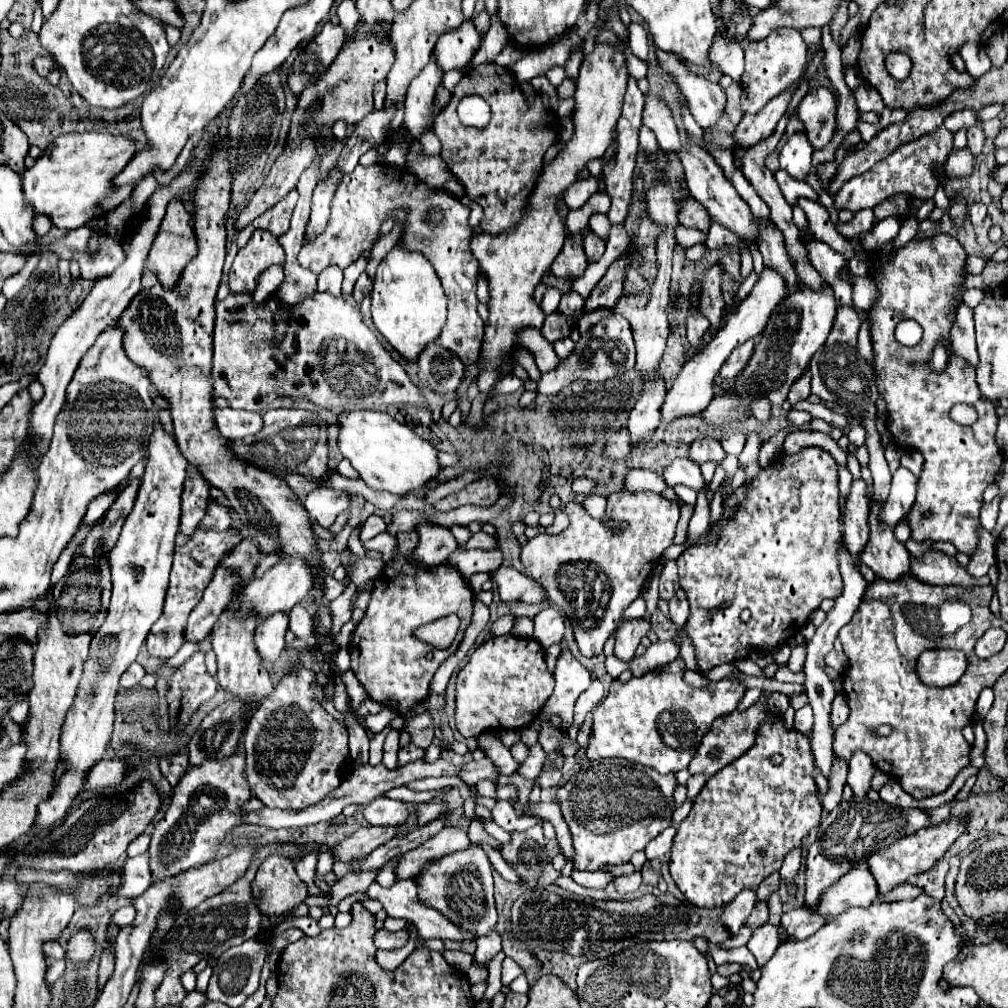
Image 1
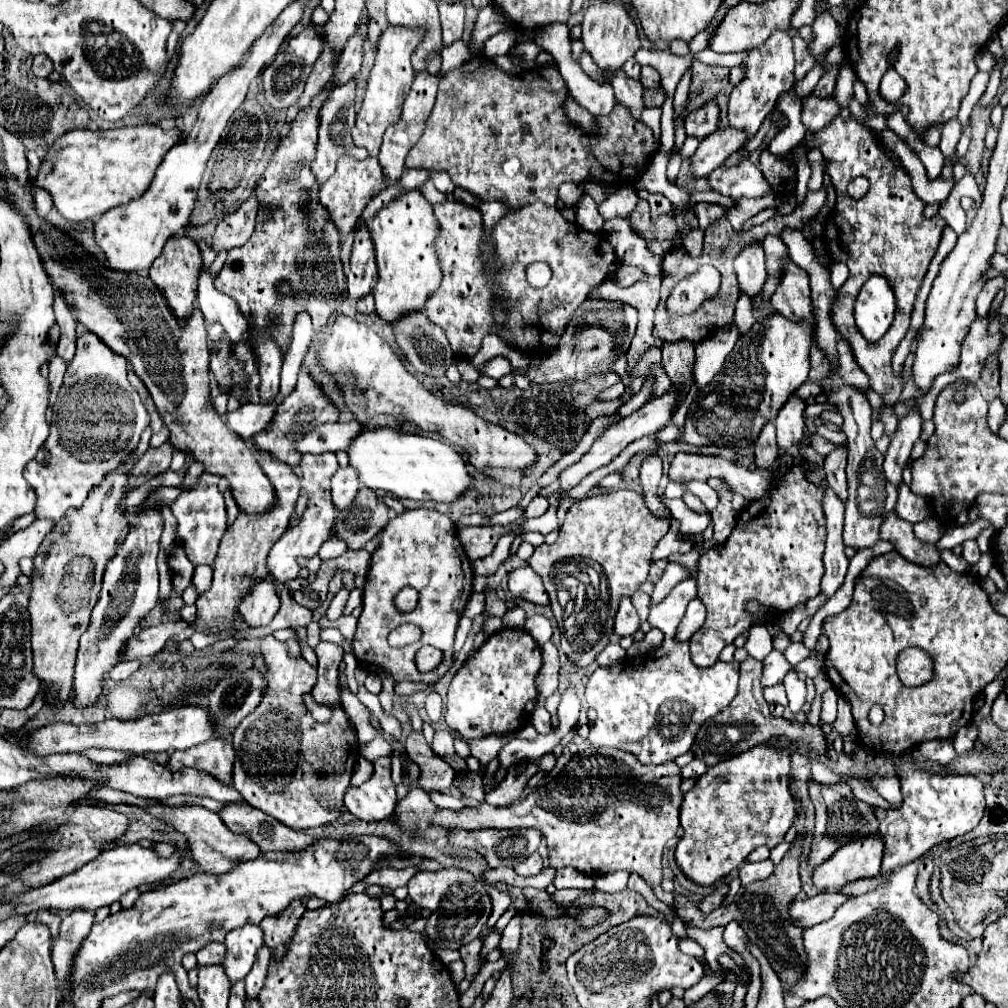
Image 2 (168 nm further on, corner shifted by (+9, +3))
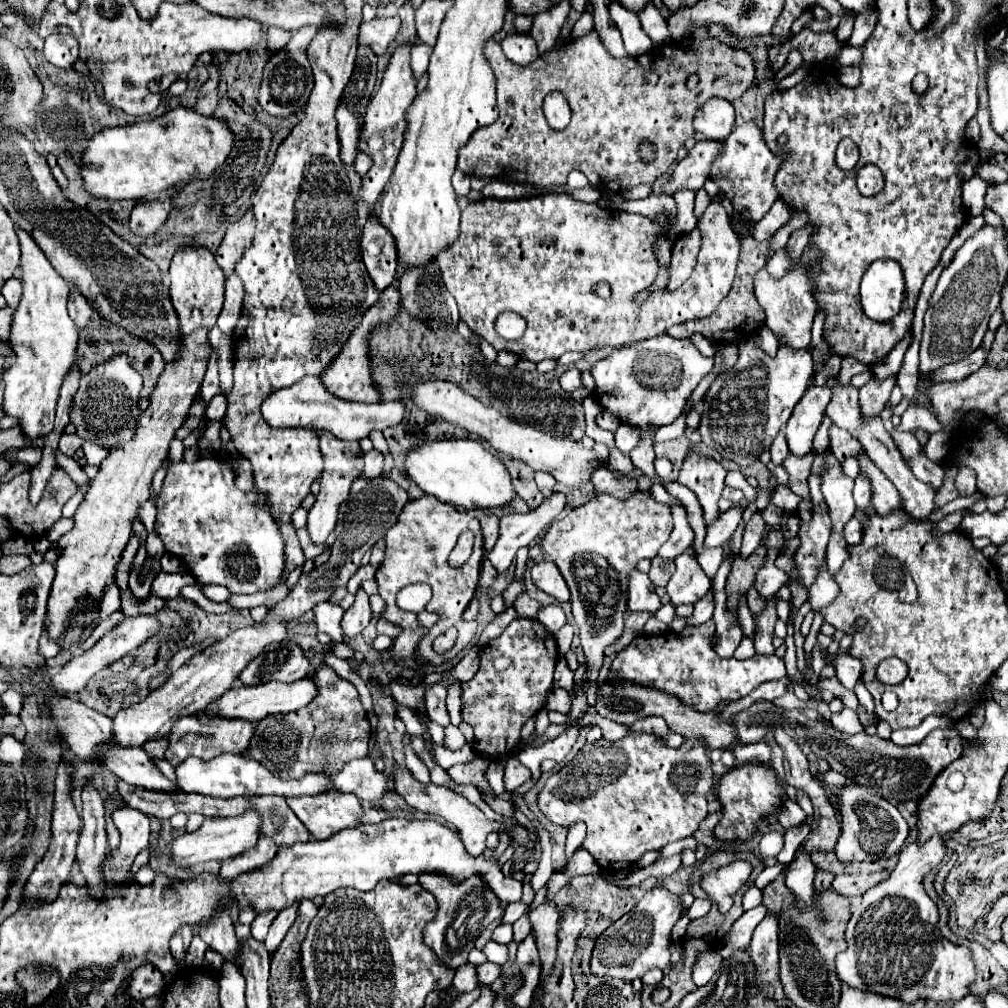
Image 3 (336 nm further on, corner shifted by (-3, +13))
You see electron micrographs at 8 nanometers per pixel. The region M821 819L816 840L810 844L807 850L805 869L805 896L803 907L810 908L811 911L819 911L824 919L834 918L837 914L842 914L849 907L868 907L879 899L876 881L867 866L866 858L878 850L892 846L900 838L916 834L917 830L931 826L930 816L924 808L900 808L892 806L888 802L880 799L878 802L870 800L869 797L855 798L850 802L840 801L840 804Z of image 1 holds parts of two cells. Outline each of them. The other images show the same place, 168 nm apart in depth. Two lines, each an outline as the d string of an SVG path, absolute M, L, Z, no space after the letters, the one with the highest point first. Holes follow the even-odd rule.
M869 797L855 798L840 804L821 819L816 840L807 850L805 869L805 896L803 907L817 911L821 895L833 883L840 881L852 867L859 866L878 850L892 846L900 838L916 834L917 830L931 826L930 816L924 808L900 808L880 799L878 802Z
M867 861L852 867L840 881L829 886L821 895L817 911L824 919L834 918L849 907L868 907L879 899L876 881L867 866Z

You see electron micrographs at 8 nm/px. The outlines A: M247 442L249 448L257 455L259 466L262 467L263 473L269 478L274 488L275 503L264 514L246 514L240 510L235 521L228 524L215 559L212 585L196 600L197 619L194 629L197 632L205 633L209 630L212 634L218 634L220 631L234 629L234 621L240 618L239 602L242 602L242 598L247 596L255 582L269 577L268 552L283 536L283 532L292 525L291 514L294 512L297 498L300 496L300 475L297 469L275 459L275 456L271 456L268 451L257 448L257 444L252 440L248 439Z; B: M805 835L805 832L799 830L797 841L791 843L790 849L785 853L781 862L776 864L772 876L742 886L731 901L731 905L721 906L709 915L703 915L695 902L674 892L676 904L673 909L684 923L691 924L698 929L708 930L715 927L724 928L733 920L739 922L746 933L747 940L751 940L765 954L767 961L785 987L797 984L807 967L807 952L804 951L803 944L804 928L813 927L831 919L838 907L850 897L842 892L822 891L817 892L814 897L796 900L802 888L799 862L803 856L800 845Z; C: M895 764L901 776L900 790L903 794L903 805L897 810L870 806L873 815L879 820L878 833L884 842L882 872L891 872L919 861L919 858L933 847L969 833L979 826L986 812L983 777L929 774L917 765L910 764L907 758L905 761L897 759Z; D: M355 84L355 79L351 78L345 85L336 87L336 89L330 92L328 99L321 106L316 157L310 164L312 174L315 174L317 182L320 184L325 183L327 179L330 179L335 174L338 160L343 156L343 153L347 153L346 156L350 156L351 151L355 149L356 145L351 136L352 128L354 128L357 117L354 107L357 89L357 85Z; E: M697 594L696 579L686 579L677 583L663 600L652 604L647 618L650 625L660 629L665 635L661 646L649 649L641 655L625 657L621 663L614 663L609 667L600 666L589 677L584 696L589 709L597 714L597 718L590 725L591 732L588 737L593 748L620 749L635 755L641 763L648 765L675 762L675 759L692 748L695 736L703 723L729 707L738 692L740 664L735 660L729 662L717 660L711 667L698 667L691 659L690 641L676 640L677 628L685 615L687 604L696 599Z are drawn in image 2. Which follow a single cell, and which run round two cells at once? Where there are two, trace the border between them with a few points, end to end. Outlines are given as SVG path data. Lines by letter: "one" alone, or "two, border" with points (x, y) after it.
A: one
B: two, border (796, 900), (789, 906), (788, 912), (791, 921), (803, 928)
C: one
D: one
E: one

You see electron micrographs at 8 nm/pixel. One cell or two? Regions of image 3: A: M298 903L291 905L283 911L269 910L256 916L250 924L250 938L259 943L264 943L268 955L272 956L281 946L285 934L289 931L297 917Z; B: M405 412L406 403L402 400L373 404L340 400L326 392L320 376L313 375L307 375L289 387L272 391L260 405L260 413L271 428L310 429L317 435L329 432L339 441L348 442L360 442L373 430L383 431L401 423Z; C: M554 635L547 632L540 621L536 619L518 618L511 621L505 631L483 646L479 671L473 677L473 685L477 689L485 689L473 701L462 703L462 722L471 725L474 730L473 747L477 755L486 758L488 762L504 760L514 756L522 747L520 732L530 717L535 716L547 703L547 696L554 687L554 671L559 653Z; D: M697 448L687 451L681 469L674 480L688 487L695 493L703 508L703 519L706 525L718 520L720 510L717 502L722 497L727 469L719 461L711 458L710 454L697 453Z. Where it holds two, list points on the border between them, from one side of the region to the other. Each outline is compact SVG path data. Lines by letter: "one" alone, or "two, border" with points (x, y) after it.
A: two, border (278, 912), (266, 932), (264, 942)
B: one
C: one
D: one

